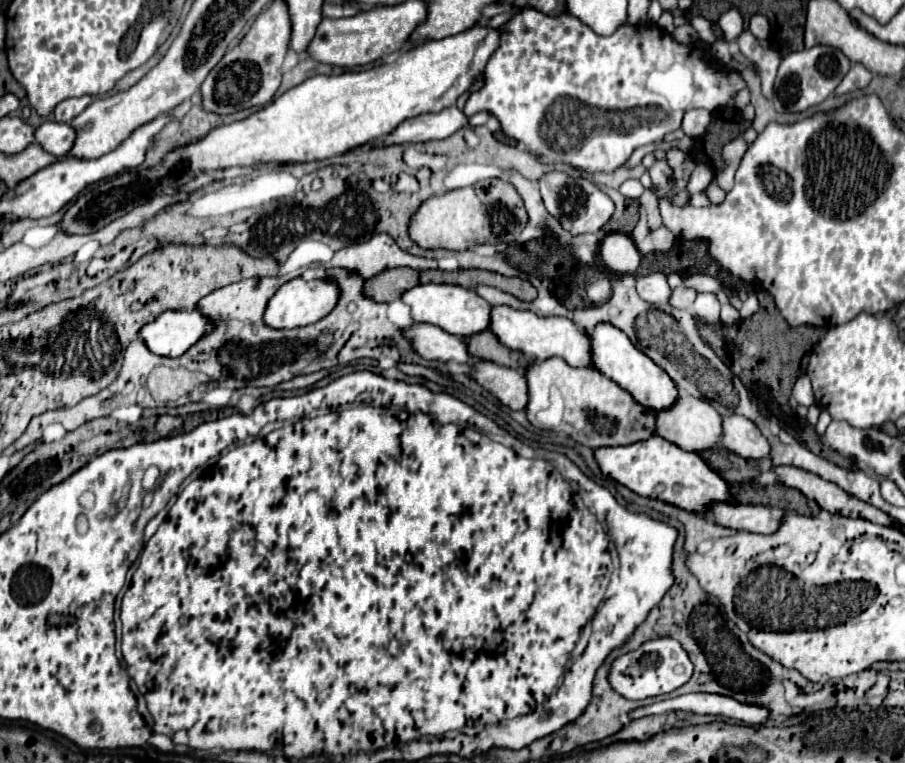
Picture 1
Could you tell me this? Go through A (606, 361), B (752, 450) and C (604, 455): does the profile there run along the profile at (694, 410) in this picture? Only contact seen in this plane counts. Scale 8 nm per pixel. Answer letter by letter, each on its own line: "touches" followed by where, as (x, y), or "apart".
A: touches (670, 405)
B: touches (723, 429)
C: touches (675, 444)

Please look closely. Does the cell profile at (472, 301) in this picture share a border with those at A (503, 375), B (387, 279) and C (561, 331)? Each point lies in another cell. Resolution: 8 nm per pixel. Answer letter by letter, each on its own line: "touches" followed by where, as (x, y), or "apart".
A: apart
B: touches (408, 289)
C: touches (490, 317)

